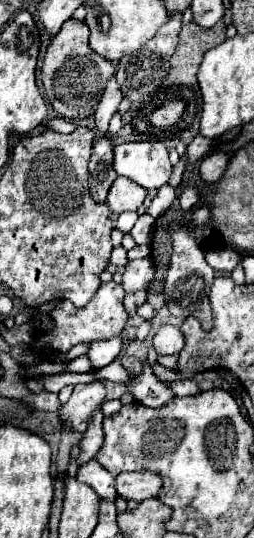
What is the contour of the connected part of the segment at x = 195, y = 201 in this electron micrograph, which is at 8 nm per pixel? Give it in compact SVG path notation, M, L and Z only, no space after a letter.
M185 186L179 190L179 202L183 211L191 211L199 204L199 190L193 186Z

